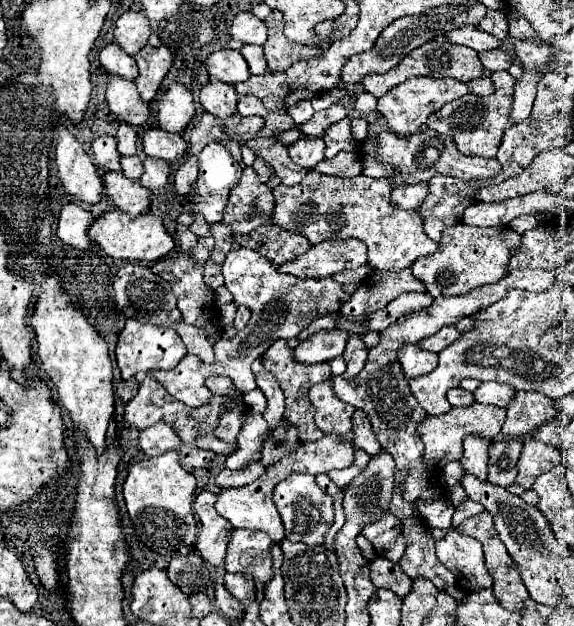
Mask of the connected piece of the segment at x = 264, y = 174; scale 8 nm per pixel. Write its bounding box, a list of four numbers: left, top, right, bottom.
[252,157,274,183]

